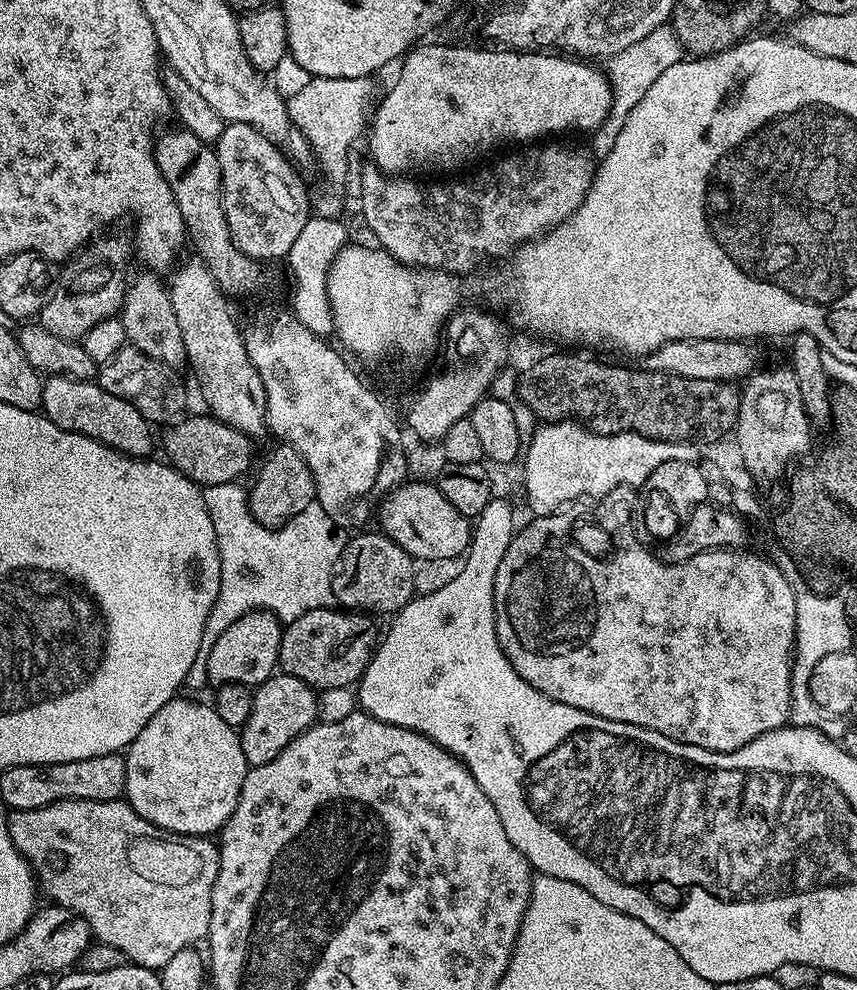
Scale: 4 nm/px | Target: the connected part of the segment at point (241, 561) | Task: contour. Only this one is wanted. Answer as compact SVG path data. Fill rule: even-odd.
M240 482L231 484L210 484L203 489L204 512L210 514L212 531L218 538L218 554L220 555L220 585L218 598L214 606L210 606L210 618L206 618L206 626L202 634L202 646L198 646L198 658L194 658L194 666L186 674L183 687L209 687L206 674L206 658L210 658L210 650L214 650L214 642L218 642L218 634L226 630L226 626L238 622L243 615L258 610L271 612L285 625L294 622L294 618L302 618L310 610L333 607L328 602L328 589L332 587L332 569L346 543L345 535L337 527L330 514L322 510L318 503L313 504L293 520L287 520L279 528L268 528L254 518L248 509L248 493Z

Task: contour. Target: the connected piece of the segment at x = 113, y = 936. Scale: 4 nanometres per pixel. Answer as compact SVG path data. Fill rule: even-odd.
M123 799L119 800L63 800L54 802L50 806L42 806L38 810L22 810L12 812L8 817L8 829L14 846L28 860L28 865L38 881L38 888L49 897L51 903L60 904L68 908L74 914L78 914L87 922L93 937L99 943L106 946L114 946L122 950L125 961L137 964L140 968L162 970L178 950L190 948L200 943L208 935L210 926L210 914L212 913L212 895L214 894L214 882L218 878L218 866L220 865L219 847L206 836L179 836L177 832L167 832L165 828L154 826L146 818L142 818Z

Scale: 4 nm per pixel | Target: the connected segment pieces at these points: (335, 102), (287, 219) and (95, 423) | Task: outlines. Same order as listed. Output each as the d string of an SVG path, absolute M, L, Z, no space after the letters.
M311 77L306 87L286 100L293 127L307 138L313 157L318 162L326 180L326 191L320 199L313 201L315 215L338 218L342 206L346 204L341 192L347 180L347 170L351 163L350 150L358 136L363 135L368 120L366 104L368 94L373 90L373 79L362 78L322 78Z
M225 123L214 147L218 166L222 170L224 213L230 226L232 241L238 246L238 250L242 250L242 254L252 260L283 261L310 217L310 197L308 198L308 192L304 189L303 178L296 173L297 165L289 159L280 145L262 135L259 128L249 124Z
M48 376L44 380L43 415L62 430L80 432L127 456L148 458L152 452L153 425L133 404L110 394L91 380L72 380L68 376Z

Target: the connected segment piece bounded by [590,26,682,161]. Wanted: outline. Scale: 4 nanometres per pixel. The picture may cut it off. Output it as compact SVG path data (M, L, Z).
M670 26L650 30L650 34L634 42L634 46L626 46L626 50L607 57L606 75L608 85L612 88L612 105L602 126L590 136L592 140L590 151L597 161L604 160L606 154L614 150L614 141L618 139L618 134L622 134L622 126L626 126L626 118L630 118L630 110L634 110L634 106L638 106L638 102L646 98L646 90L650 90L650 86L658 82L658 77L665 70L670 70L670 66L674 66L680 59L682 59L680 39L676 37L676 31Z

